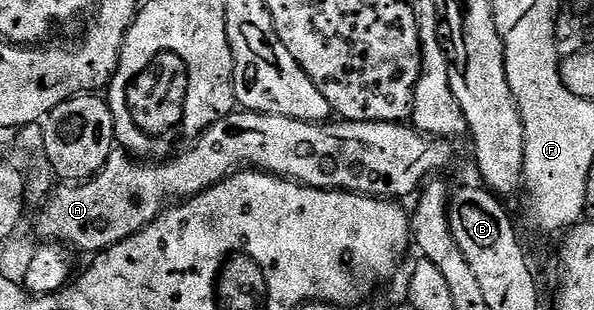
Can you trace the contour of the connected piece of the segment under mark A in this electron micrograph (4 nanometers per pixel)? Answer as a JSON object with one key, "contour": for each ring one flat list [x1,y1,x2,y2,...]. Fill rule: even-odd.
{"contour":[[235,110,229,112,223,120,217,120,185,150,179,151,173,158,161,161,157,166,151,166,125,150,114,150,106,165,93,177,81,182,59,183,41,201,43,204,42,213,38,216,38,232,43,236,43,241,61,242,75,250,83,248,89,254,97,254,151,224,171,202,192,197,213,184,219,184,222,179,231,176,243,166,250,170,271,172,274,176,284,176,288,180,297,180,309,188,359,192,362,196,379,198,403,198,402,196,410,195,413,197,437,173,434,172,437,168,446,168,454,160,454,148,450,145,453,143,449,139,425,135,402,122,385,124,339,119,338,124,332,123,314,123]]}

